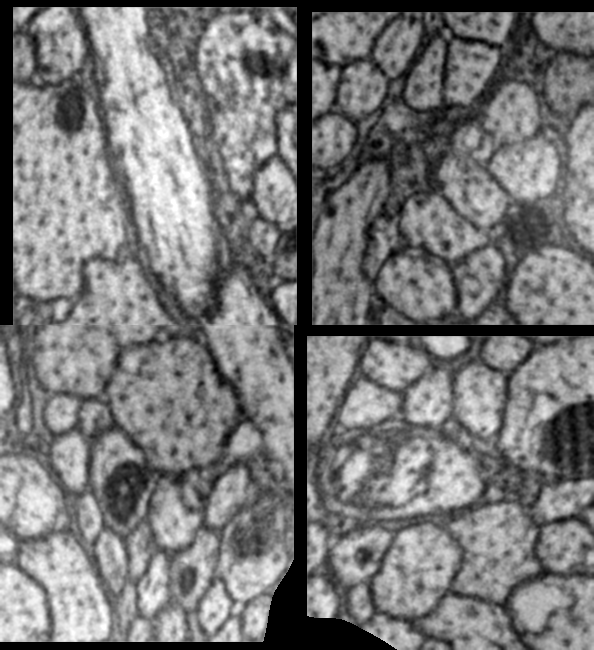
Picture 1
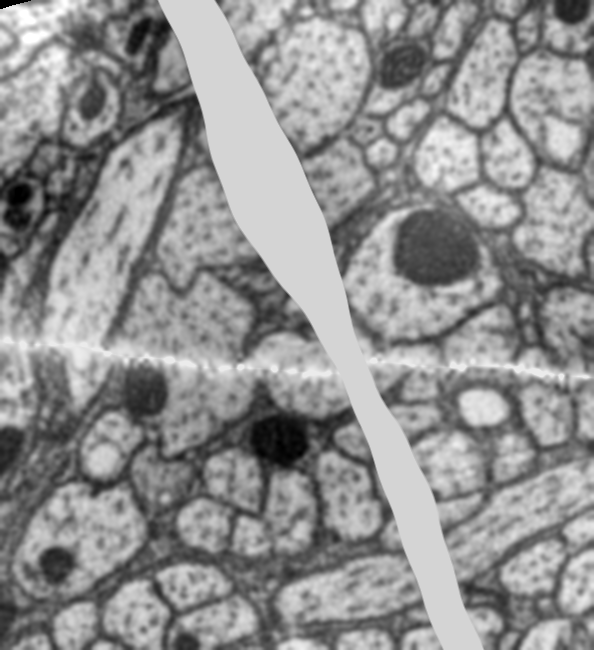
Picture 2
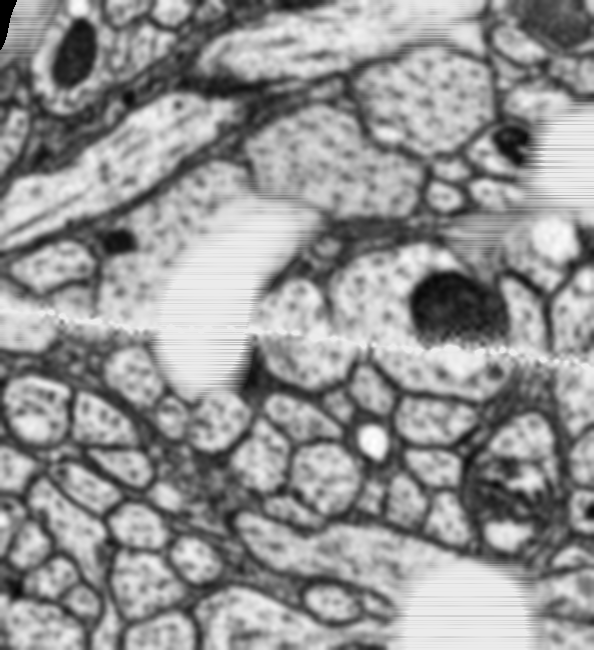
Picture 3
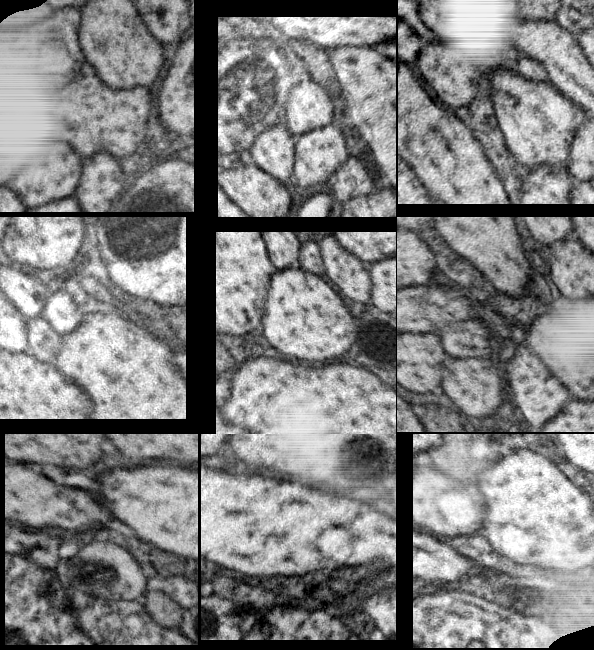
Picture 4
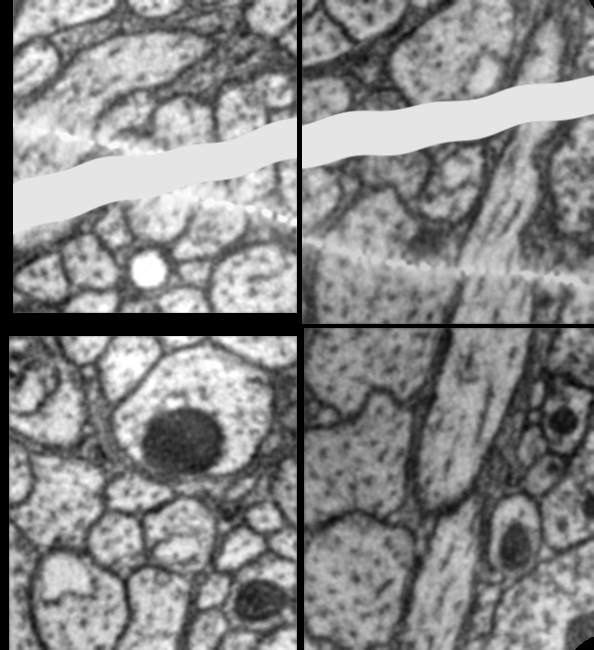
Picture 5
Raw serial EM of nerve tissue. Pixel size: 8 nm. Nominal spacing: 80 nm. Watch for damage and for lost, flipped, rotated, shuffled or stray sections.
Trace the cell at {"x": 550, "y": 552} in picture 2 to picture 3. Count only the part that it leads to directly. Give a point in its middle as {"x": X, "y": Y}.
{"x": 328, "y": 602}

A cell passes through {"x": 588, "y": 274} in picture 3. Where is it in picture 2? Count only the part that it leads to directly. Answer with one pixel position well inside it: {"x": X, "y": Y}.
{"x": 505, "y": 157}

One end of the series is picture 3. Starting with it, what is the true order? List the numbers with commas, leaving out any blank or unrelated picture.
3, 1, 5, 4, 2

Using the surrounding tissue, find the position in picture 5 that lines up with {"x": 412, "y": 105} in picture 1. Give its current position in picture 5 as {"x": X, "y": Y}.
{"x": 246, "y": 23}

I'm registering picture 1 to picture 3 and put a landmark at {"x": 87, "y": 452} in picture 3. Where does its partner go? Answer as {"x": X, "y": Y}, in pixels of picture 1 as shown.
{"x": 435, "y": 51}

